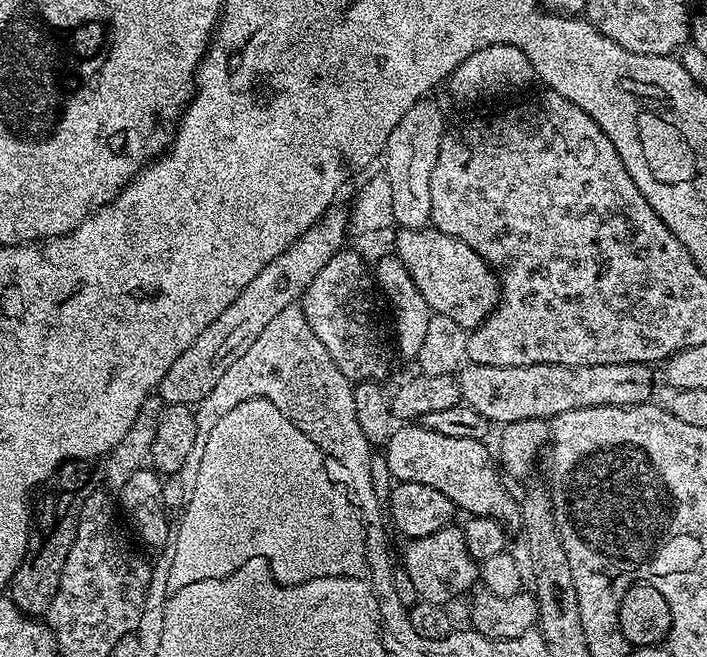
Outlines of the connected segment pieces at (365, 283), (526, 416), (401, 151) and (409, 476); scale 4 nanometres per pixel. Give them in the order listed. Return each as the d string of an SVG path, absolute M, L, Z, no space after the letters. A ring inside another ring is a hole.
M342 250L318 270L318 278L302 297L302 307L310 330L318 334L318 342L326 346L330 358L353 382L380 382L392 364L390 340L380 329L380 316L372 303L378 300L378 289L373 269L356 252Z
M465 363L459 369L460 398L496 426L523 420L551 420L558 414L583 408L632 408L653 399L652 371L646 364L566 366L486 366Z
M432 99L419 100L406 112L387 139L382 154L382 170L393 191L394 222L404 230L427 227L432 217L430 177L438 160L442 138L448 129L441 106Z
M408 422L397 427L382 453L389 464L393 481L409 480L422 482L422 486L434 486L434 490L442 490L442 494L446 494L446 498L450 498L461 513L489 516L503 524L505 529L519 529L520 505L517 497L508 493L493 449L491 452L486 445L484 440L474 438L446 438L446 434L438 434L420 427L419 423Z

